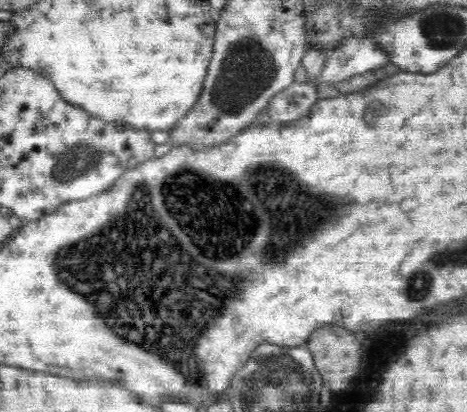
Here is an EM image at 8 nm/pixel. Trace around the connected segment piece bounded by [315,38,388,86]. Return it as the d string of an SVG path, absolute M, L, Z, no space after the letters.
M352 38L335 47L328 56L316 84L326 82L336 85L357 74L382 68L388 64L384 49L374 46L370 39Z

